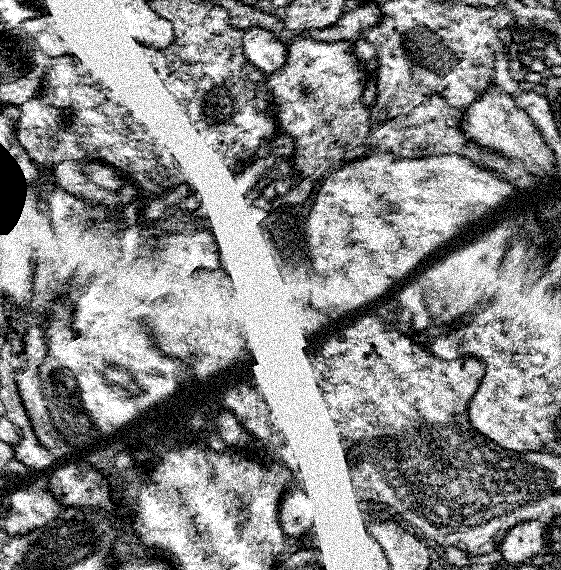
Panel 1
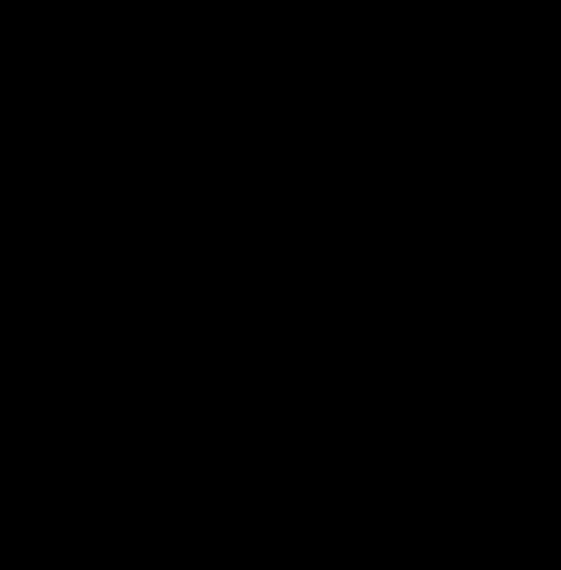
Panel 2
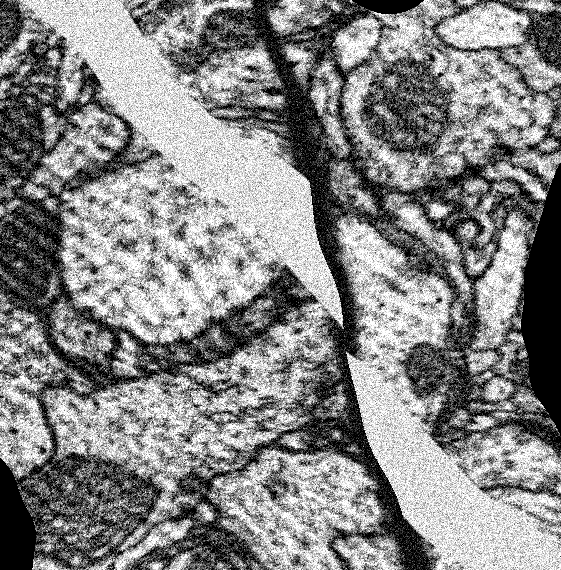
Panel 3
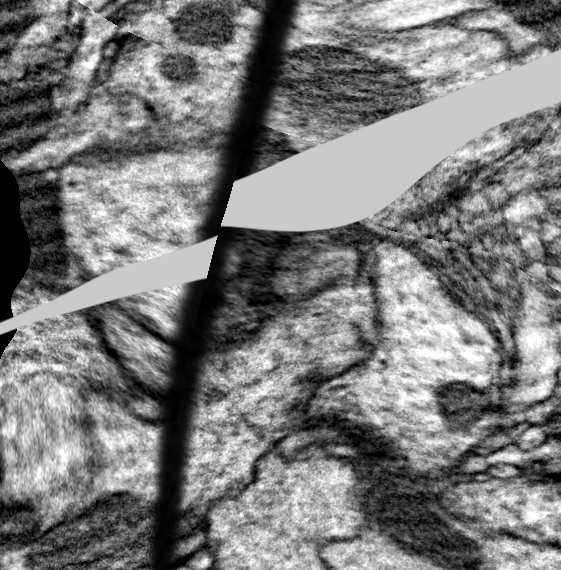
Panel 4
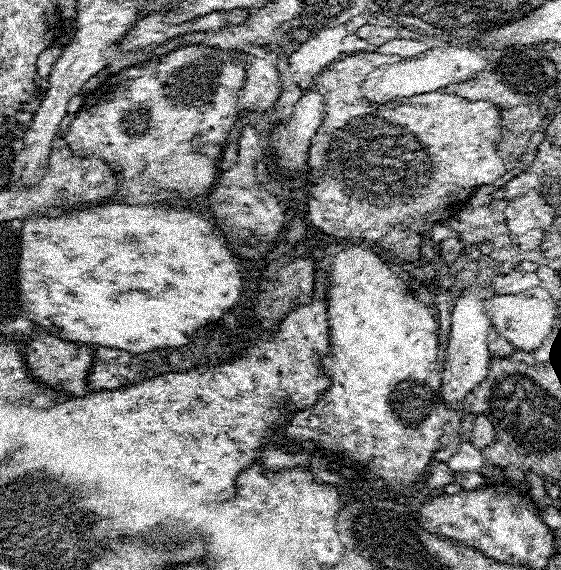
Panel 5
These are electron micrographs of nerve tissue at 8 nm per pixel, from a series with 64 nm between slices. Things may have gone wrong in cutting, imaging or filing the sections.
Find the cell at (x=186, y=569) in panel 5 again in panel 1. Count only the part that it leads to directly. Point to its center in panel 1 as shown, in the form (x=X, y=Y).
(x=296, y=514)

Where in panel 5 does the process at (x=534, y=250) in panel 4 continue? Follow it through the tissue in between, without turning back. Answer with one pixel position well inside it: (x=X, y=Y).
(x=530, y=242)

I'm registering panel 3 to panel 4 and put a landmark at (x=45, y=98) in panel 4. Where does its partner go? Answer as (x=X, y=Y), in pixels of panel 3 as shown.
(x=33, y=120)

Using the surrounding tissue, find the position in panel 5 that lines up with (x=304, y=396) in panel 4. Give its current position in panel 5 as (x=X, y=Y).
(x=282, y=423)

